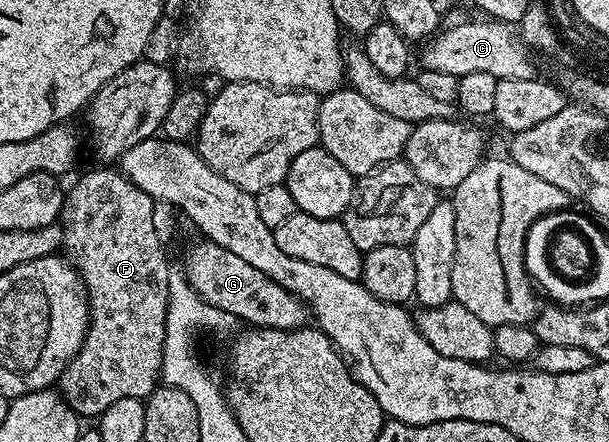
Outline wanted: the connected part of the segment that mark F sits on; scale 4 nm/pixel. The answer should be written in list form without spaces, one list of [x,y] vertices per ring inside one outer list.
[[[99,167],[103,168],[95,168],[92,172],[85,173],[72,188],[69,188],[63,202],[63,210],[61,213],[61,227],[63,229],[61,252],[67,263],[72,264],[79,272],[79,277],[83,280],[83,287],[87,292],[87,304],[91,307],[91,324],[87,328],[83,345],[77,350],[75,357],[67,364],[67,369],[59,375],[57,385],[64,402],[66,402],[69,407],[74,410],[75,415],[80,418],[86,418],[86,416],[97,418],[102,412],[109,410],[109,406],[113,406],[113,402],[117,402],[121,398],[137,398],[138,400],[143,400],[155,391],[157,385],[160,383],[163,370],[165,318],[167,317],[167,299],[169,298],[169,278],[167,277],[169,271],[169,265],[167,265],[168,249],[159,241],[156,232],[153,231],[153,206],[155,205],[155,201],[151,199],[149,194],[145,194],[145,190],[133,186],[133,182],[129,182],[129,178],[114,167]]]

